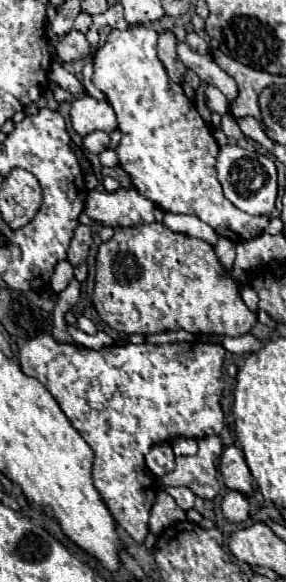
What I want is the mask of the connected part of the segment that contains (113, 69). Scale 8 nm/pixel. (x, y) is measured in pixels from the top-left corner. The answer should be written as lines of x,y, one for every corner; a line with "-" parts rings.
139,24
131,26
127,30
113,30
107,38
107,42
97,50
95,54
95,74
93,84
103,90
109,98
109,104
113,106
121,130
121,142
115,148
119,156
121,168
129,174
135,190
155,202
163,212
171,214
191,214
209,224
219,236
231,240
233,244
239,244
243,240
251,240
259,236
267,224
267,216
251,216
239,208
235,208
221,190
221,184
217,180
215,172
215,158
219,154
219,146
209,130
209,126
203,122
199,112
195,110
193,102
183,94
183,88
179,84
171,84
163,64
157,60
157,32
151,26

